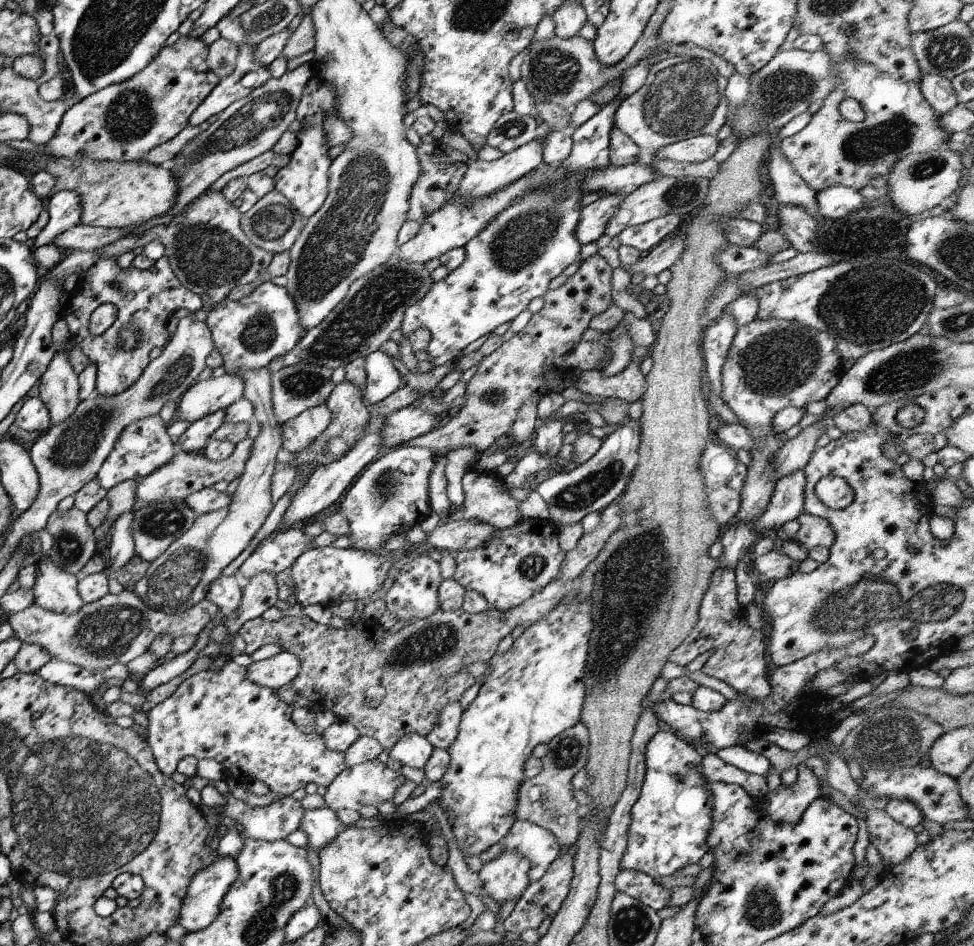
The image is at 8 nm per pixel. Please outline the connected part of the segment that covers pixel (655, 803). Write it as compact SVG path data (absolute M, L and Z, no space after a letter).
M661 726L647 741L644 752L644 775L639 796L630 808L627 844L620 860L620 868L642 872L653 878L675 875L687 864L695 864L708 852L706 845L711 824L708 788L701 770L703 753L691 742L678 737L671 729Z

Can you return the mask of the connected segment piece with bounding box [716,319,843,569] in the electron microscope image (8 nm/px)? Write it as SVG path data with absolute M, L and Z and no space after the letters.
M753 319L736 329L720 370L720 398L735 414L739 424L750 432L755 444L749 452L750 463L747 466L746 477L740 492L738 511L734 519L728 523L728 528L723 532L719 541L722 553L716 560L721 562L723 566L717 569L735 568L744 558L749 546L757 540L754 521L769 504L776 482L776 468L772 462L774 455L783 444L773 437L772 418L785 407L804 408L809 402L824 400L829 391L837 384L842 372L840 356L836 351L834 338L826 332L806 327L797 321L783 319Z

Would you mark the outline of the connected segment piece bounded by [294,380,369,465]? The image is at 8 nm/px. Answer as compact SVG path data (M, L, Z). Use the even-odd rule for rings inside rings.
M343 380L332 387L324 403L331 413L331 420L325 430L318 434L311 444L294 454L297 456L295 464L306 462L315 465L326 465L332 463L341 458L349 449L352 449L358 439L366 432L369 418L368 409L360 399L360 390L356 386Z

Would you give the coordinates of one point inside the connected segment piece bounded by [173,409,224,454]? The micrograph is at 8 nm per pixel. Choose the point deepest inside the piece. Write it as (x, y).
(196, 435)

